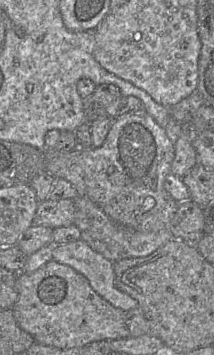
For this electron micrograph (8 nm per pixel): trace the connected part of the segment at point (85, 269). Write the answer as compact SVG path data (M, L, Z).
M79 239L53 248L53 260L68 265L87 278L93 290L114 307L127 312L138 307L135 299L115 284L114 262Z

